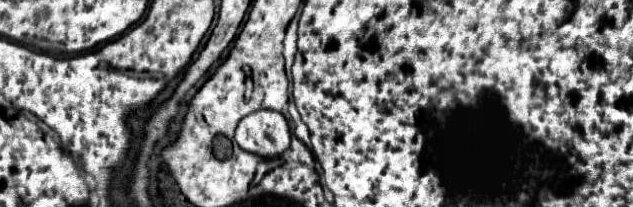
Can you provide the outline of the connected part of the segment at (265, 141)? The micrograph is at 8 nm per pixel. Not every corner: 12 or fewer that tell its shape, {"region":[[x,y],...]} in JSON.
{"region":[[282,113],[246,115],[234,141],[260,157],[288,149],[292,131]]}

